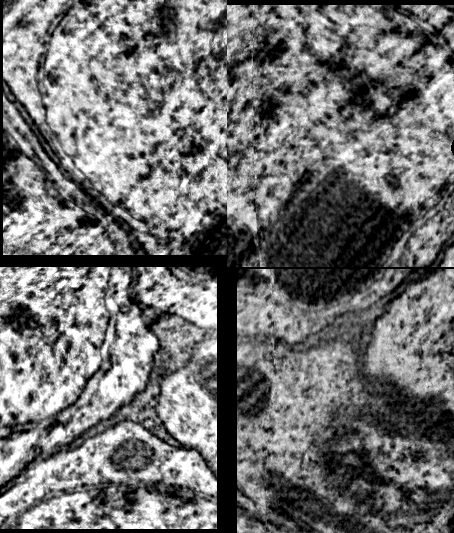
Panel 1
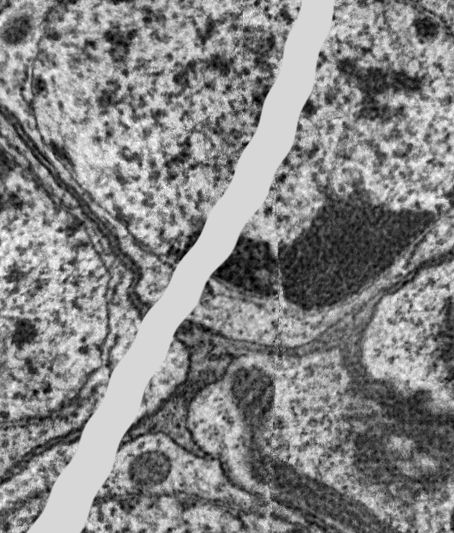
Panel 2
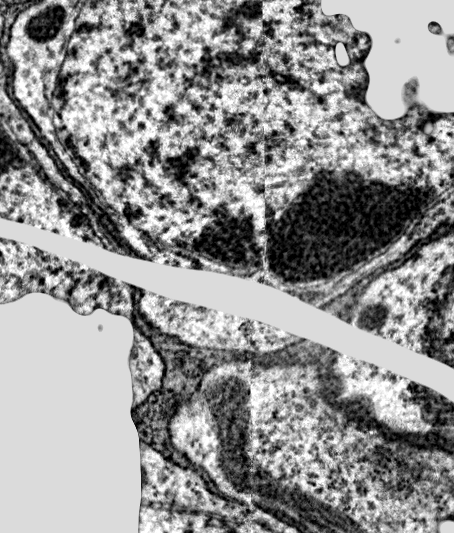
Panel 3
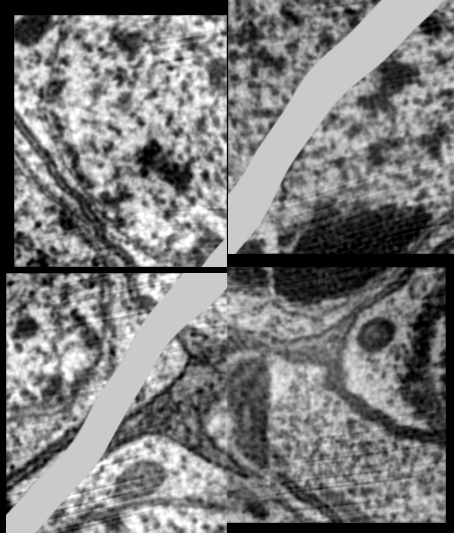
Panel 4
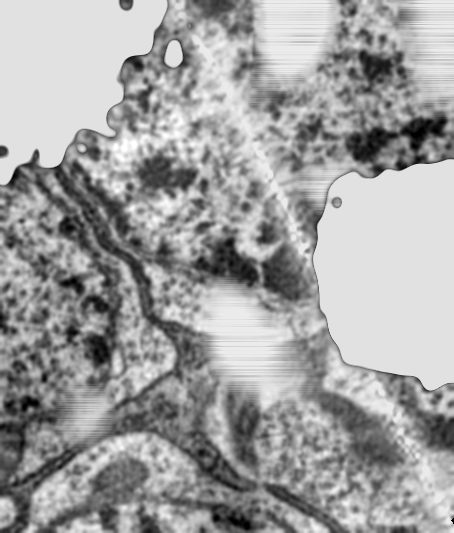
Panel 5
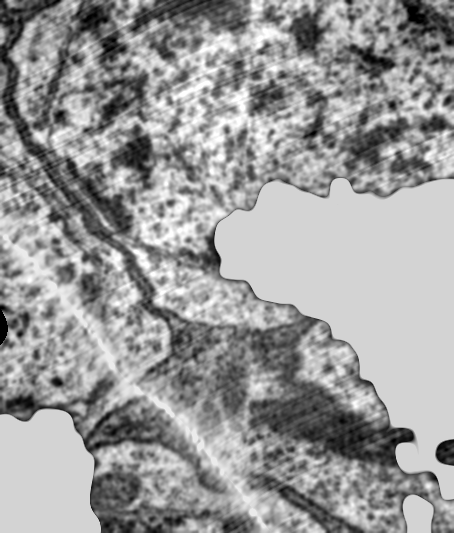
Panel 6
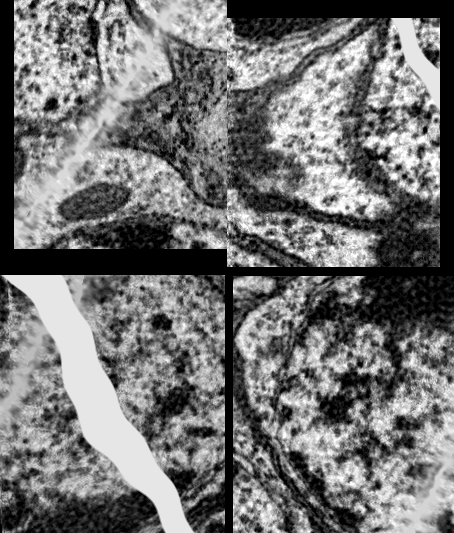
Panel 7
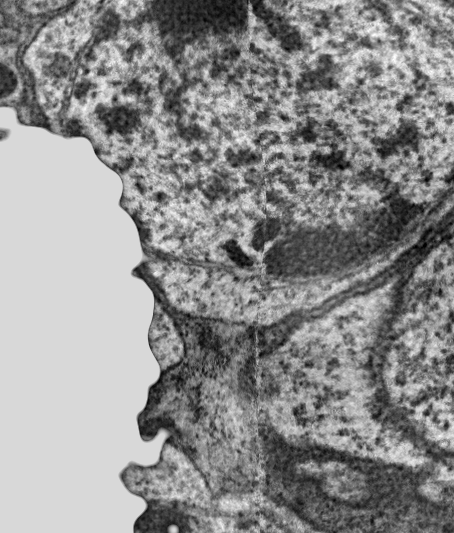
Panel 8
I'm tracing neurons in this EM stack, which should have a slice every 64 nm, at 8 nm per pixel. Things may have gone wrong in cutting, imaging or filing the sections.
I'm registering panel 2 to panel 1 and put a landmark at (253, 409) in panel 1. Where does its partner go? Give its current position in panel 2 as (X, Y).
(257, 408)

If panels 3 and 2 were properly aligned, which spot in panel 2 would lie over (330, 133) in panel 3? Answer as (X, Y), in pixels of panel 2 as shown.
(337, 157)

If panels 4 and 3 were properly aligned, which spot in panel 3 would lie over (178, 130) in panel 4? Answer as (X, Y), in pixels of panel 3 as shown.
(180, 123)

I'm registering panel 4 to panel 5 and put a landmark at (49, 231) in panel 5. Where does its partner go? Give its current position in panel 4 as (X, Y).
(48, 228)

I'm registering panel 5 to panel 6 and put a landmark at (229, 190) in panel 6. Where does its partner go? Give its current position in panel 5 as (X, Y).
(245, 200)

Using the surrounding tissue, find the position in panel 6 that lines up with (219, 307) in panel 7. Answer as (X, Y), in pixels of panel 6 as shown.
(434, 44)

